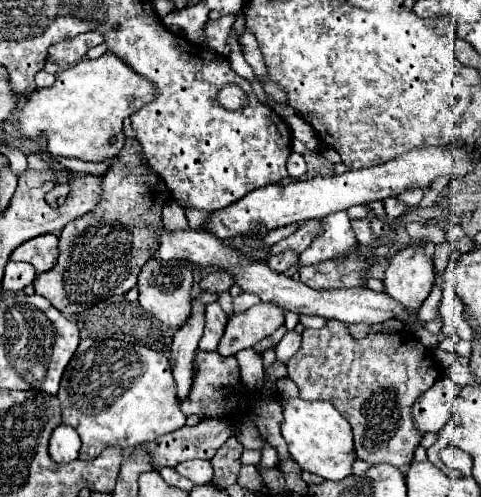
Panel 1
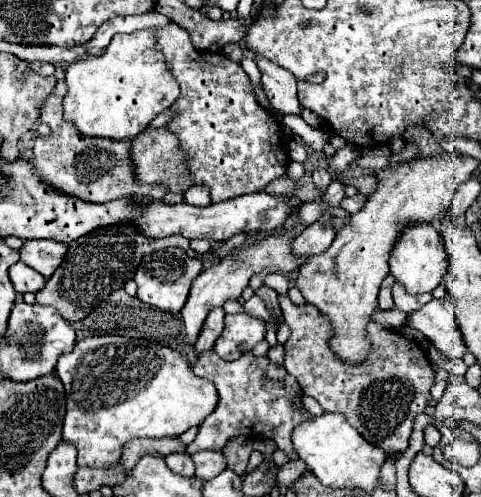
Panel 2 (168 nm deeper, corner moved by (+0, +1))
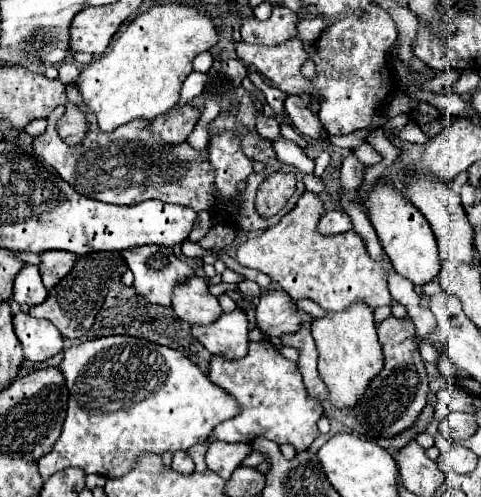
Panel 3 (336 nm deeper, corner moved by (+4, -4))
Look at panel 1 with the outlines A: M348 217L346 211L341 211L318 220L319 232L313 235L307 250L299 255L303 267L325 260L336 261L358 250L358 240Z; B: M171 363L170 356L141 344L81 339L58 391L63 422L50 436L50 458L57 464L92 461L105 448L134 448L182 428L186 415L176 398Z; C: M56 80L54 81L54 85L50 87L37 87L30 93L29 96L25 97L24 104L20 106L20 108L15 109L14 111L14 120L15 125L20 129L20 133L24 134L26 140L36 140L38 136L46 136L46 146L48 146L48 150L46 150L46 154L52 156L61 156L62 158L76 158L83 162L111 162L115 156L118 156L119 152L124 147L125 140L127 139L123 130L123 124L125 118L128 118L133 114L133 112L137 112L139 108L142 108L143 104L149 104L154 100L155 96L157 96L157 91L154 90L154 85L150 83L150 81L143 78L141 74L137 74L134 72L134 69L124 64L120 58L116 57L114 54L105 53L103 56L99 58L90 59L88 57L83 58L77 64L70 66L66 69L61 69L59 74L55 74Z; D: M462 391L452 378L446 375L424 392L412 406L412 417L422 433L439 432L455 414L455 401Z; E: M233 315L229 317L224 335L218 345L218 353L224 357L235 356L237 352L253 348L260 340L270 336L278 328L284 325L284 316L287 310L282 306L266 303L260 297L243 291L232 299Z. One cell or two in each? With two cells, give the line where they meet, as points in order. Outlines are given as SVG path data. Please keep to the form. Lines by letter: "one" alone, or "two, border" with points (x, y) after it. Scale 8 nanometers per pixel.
A: one
B: two, border (63, 421), (68, 423), (78, 434), (80, 440), (78, 459)
C: one
D: one
E: two, border (262, 301), (247, 308), (233, 315)

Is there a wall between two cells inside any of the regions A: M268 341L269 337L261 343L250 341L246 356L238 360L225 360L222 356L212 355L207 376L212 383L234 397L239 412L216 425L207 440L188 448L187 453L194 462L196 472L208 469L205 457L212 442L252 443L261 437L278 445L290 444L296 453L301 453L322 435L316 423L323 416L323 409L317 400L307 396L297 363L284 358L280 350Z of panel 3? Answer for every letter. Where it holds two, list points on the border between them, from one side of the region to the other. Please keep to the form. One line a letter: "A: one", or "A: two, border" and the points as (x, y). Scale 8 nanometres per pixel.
A: one

